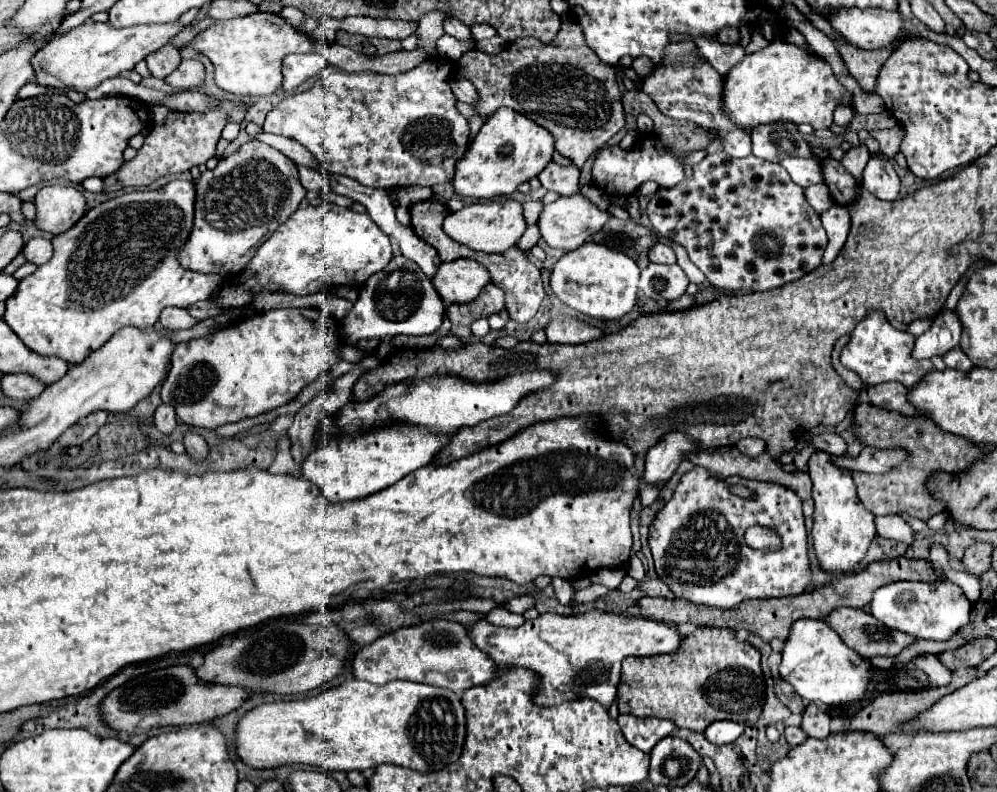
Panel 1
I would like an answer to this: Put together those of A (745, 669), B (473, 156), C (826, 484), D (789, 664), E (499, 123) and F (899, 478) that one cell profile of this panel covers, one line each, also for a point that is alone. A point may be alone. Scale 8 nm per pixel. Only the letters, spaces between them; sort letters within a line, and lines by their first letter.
A
B E
C
D
F

